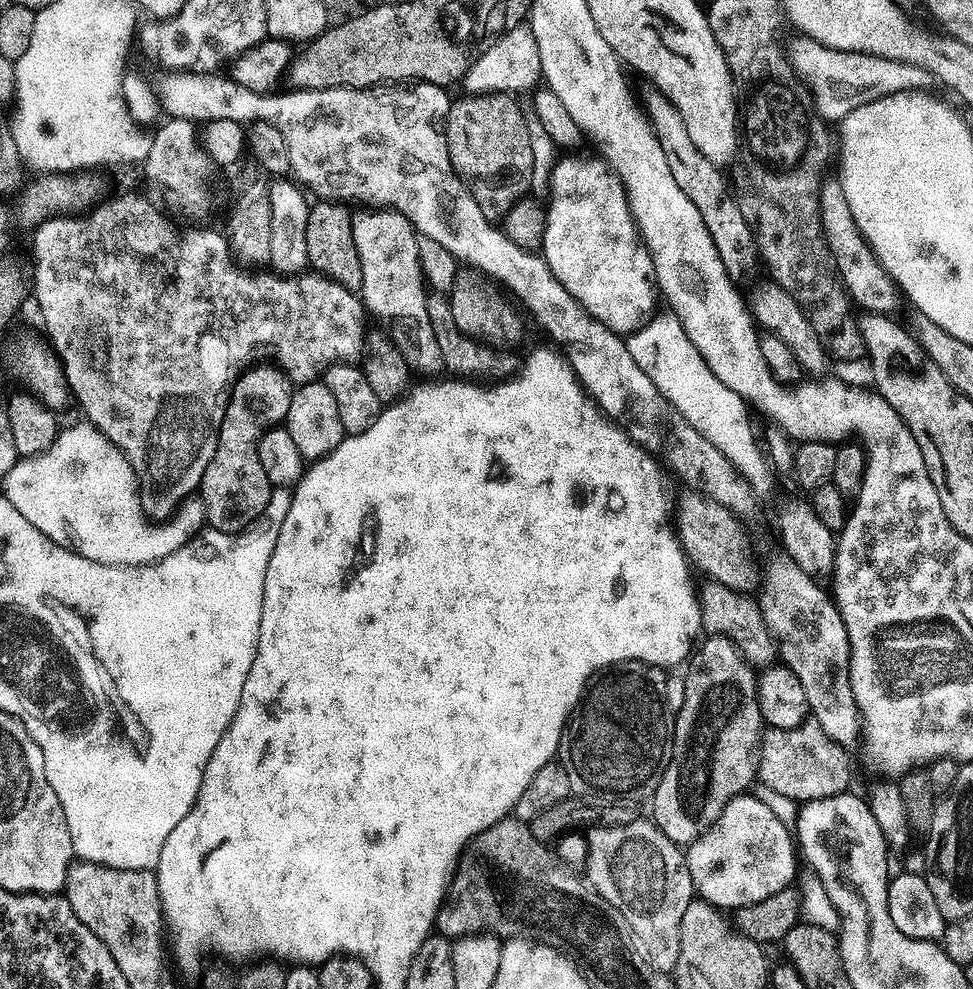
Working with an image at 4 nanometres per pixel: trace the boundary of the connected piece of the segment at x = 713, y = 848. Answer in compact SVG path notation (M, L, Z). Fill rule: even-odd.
M754 794L735 796L720 817L686 848L695 895L721 910L762 902L762 898L770 898L770 894L789 887L798 876L796 856L798 860L789 825L778 822L774 810Z

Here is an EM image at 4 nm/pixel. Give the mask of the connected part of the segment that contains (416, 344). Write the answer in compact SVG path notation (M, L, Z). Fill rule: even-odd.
M391 210L357 211L352 217L352 229L354 246L358 246L358 258L362 262L362 286L358 295L365 309L385 324L386 334L402 358L406 358L409 369L417 373L443 373L442 352L427 313L430 296L420 265L416 229L406 217Z

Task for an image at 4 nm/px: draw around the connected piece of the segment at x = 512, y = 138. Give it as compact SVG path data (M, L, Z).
M481 92L462 96L461 100L452 100L452 109L448 111L448 122L444 126L450 162L465 186L472 191L474 202L478 202L478 210L482 210L488 220L496 222L529 191L534 170L534 133L528 129L528 120L515 95L507 92Z

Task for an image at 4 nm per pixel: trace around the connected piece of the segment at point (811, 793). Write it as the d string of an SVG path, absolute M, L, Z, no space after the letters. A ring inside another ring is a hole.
M813 718L793 728L768 728L758 749L758 780L797 802L830 798L849 791L852 760L848 756L851 756L849 749L831 740Z

